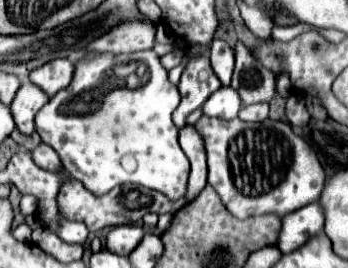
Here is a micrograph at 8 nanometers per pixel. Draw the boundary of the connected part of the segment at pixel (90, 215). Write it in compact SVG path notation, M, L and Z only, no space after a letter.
M63 180L63 184L59 186L59 194L57 194L57 206L59 206L59 214L67 220L77 220L83 222L87 226L89 232L97 232L101 228L113 228L113 226L121 226L121 224L137 224L145 212L157 212L157 214L173 214L175 210L179 210L181 204L187 204L187 200L179 200L175 204L171 204L171 200L167 200L161 192L151 192L143 186L135 186L135 184L127 184L127 202L125 202L125 186L115 186L109 194L103 196L95 196L91 192L87 192L87 188L83 188L83 184L79 184L77 180Z

